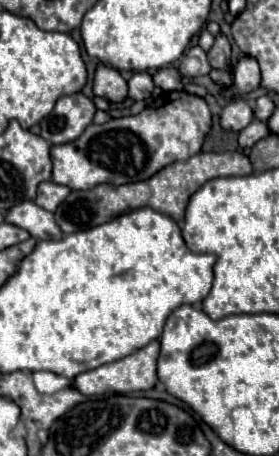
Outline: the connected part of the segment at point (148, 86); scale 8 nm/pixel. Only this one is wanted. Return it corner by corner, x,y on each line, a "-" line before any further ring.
134,73
134,77
128,81
128,87
130,87
128,97
140,101
140,99
148,99
156,85
150,73

